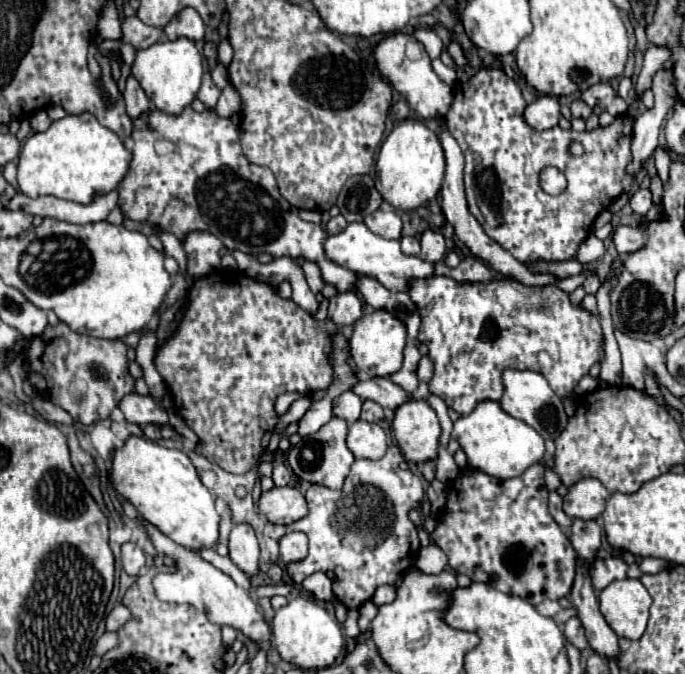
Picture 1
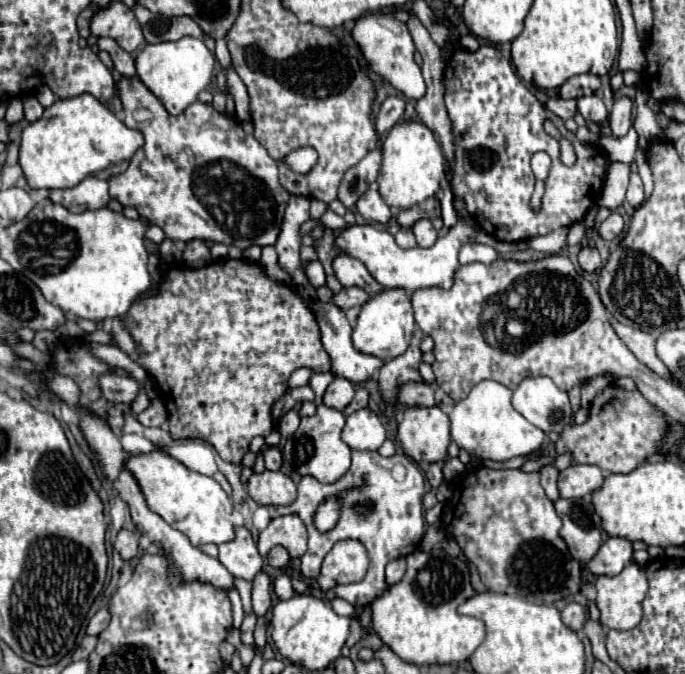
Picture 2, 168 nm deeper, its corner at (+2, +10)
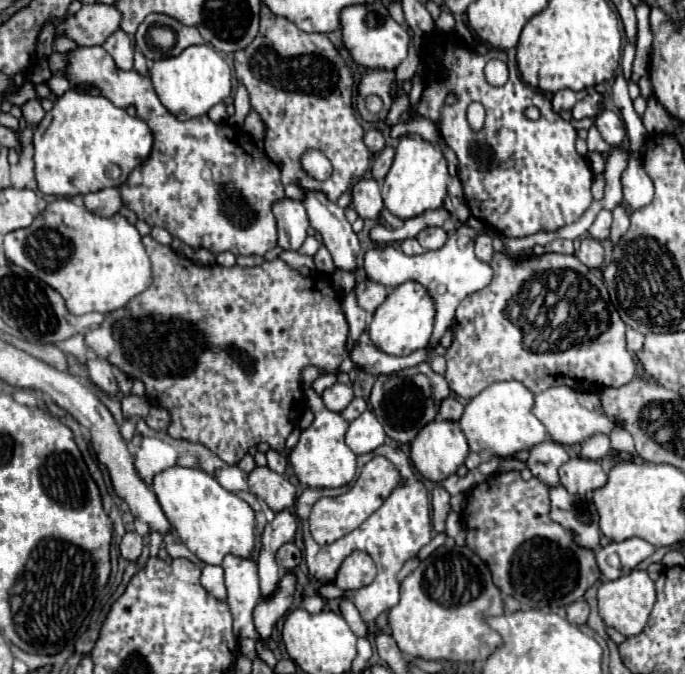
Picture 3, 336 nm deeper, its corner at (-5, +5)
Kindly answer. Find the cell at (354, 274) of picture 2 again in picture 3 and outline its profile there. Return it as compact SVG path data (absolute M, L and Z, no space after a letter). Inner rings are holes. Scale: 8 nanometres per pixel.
M307 192L303 204L307 208L311 226L323 236L323 242L329 248L335 266L343 272L355 272L355 260L361 250L361 244L343 210L337 204L329 202L321 192Z

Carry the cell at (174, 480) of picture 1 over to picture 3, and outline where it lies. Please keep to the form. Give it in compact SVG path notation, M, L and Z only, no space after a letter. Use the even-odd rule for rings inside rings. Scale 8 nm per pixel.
M171 466L155 474L151 488L181 542L205 564L221 564L225 554L251 556L255 546L255 514L247 502L227 492L215 476L195 468Z

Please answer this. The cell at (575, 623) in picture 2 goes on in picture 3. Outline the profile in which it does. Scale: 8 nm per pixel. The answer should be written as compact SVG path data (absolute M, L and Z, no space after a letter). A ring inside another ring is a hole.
M577 600L567 606L567 620L575 626L581 626L587 622L589 616L589 604L585 600Z

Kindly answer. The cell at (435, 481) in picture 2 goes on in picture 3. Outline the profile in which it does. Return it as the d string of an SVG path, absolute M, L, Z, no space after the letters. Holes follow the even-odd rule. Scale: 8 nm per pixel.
M435 486L433 488L431 506L433 506L433 528L437 532L443 532L445 530L447 512L451 510L451 506L449 506L449 492L445 488L441 488L441 486Z

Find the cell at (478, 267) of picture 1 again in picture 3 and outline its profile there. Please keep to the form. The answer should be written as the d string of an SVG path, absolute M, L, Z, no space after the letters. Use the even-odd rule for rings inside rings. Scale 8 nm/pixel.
M479 236L479 238L475 240L475 254L477 254L477 258L479 258L481 262L491 264L491 260L493 260L493 256L495 256L495 250L493 250L493 246L491 246L491 238L489 238L489 236Z

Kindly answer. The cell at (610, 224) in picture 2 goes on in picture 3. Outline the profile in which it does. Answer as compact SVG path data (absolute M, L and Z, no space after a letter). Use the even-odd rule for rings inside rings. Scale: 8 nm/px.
M601 210L593 222L593 226L589 228L589 234L597 240L609 240L609 232L611 232L611 222L613 216L609 210Z

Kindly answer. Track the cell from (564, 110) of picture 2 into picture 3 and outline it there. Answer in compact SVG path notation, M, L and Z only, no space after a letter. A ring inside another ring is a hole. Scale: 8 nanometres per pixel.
M593 94L593 96L585 96L583 100L579 100L575 104L575 108L571 110L575 120L583 120L583 118L595 118L597 112L601 110L603 104L603 94Z

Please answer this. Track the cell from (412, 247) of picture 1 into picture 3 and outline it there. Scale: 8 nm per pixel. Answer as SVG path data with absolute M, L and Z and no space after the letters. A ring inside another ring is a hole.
M409 238L409 240L403 240L403 244L401 244L401 250L405 252L405 254L409 254L409 256L415 256L415 254L423 254L425 252L425 248L417 242L417 238Z

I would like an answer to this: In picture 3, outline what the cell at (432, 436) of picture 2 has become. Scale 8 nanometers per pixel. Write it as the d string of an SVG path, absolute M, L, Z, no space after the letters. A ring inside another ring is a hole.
M447 420L429 422L427 426L423 426L423 430L419 430L419 434L410 444L410 459L413 468L433 482L441 482L447 476L455 474L457 468L465 462L467 454L469 454L469 446L467 446L465 434L461 432L457 422L447 422Z

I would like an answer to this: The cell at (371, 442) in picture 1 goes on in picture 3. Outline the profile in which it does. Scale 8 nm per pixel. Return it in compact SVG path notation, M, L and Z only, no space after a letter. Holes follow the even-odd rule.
M369 410L363 412L357 420L353 420L345 434L345 442L355 454L369 454L381 444L385 444L385 440L387 434L383 426L379 426L379 420Z

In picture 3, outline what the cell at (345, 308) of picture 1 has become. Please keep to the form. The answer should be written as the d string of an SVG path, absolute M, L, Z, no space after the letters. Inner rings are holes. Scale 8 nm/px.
M363 280L355 286L355 294L357 294L357 304L359 308L363 308L365 312L373 314L377 310L377 306L385 300L387 296L387 290L385 286L377 284L377 282L371 282L371 280Z

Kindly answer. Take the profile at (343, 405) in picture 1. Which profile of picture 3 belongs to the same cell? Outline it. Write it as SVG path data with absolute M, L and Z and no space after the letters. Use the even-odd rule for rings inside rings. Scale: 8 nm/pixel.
M335 384L323 392L323 402L331 412L343 412L349 402L355 398L353 388L349 384Z

